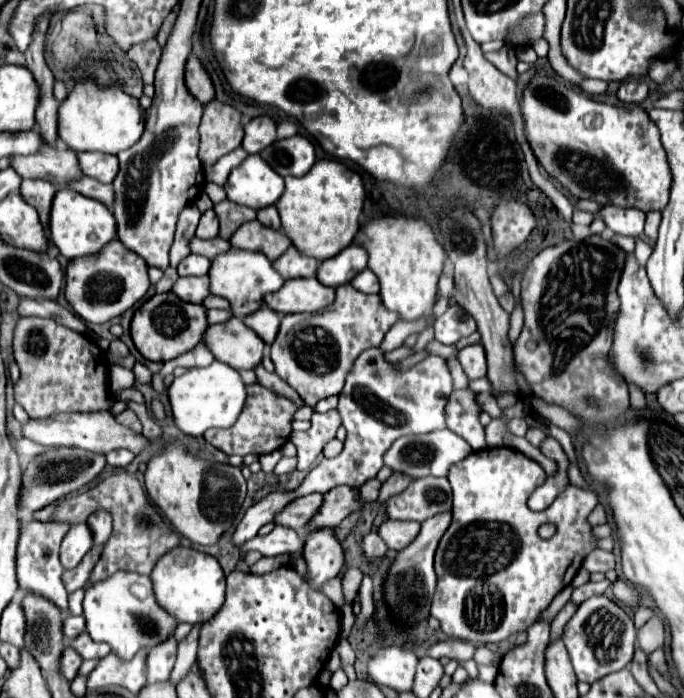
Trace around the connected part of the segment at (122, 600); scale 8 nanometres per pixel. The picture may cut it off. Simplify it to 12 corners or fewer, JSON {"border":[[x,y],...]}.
{"border":[[134,572],[90,586],[90,638],[122,662],[166,642],[178,620]]}

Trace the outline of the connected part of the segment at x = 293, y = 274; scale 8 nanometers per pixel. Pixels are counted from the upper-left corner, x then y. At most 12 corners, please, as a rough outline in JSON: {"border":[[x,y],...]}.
{"border":[[290,246],[272,266],[290,278],[316,276],[318,260]]}

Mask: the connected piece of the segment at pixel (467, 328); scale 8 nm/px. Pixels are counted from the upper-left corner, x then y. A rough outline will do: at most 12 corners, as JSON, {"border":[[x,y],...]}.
{"border":[[452,304],[434,320],[434,338],[456,344],[476,330],[472,316]]}

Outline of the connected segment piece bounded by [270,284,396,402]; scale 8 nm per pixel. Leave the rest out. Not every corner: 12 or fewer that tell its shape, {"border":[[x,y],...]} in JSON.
{"border":[[350,284],[282,316],[276,374],[306,402],[340,394],[396,322]]}

